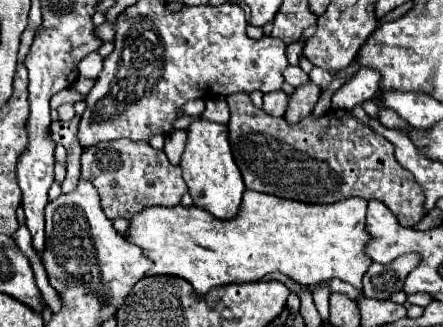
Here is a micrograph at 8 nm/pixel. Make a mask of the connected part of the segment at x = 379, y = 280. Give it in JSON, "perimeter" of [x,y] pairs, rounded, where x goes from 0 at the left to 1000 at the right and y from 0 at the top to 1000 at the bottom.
{"perimeter":[[[907,780],[880,810],[840,804],[831,835],[822,841],[822,884],[817,896],[835,914],[880,914],[889,896],[907,890],[912,853],[944,810],[939,780]]]}

